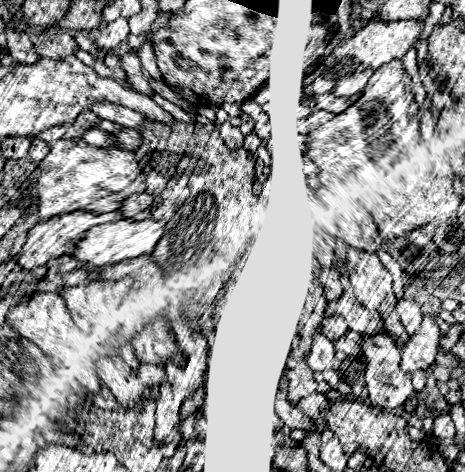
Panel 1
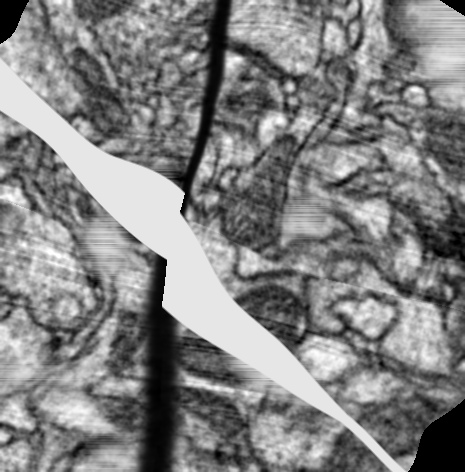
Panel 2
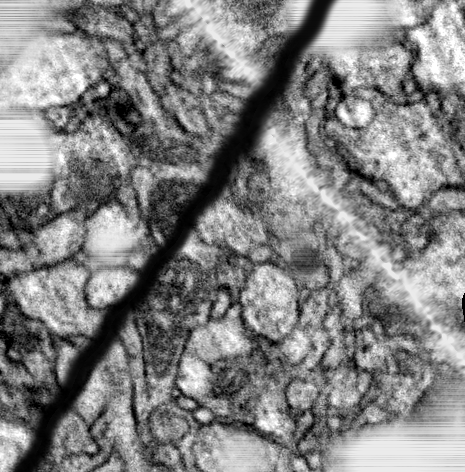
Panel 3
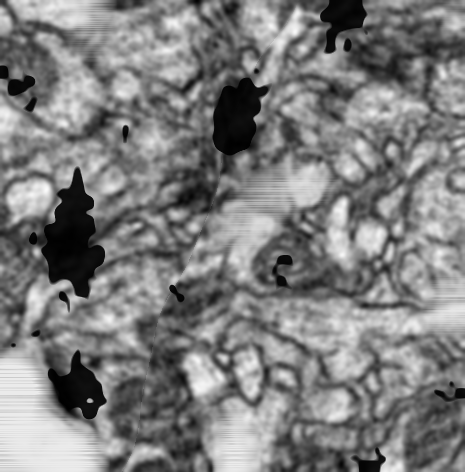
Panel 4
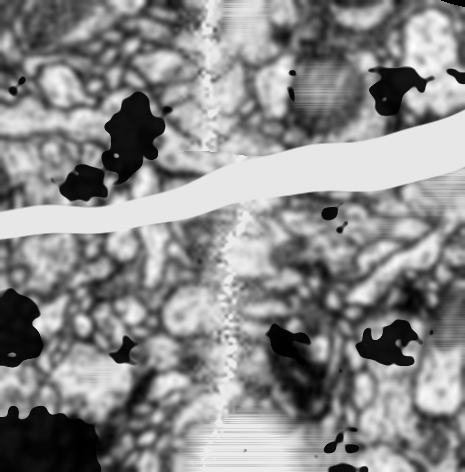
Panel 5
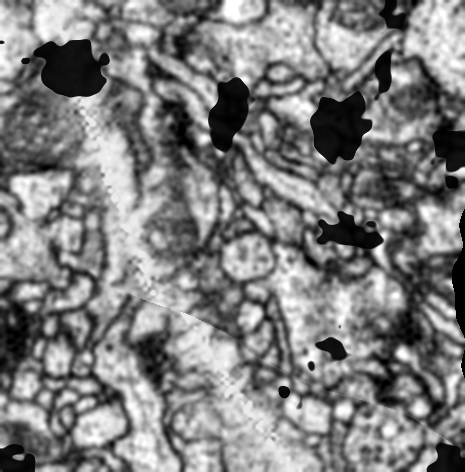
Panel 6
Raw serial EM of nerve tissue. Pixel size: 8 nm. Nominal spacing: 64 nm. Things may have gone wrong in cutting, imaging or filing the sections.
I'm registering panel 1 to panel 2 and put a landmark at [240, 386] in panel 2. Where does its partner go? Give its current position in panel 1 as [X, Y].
[174, 201]

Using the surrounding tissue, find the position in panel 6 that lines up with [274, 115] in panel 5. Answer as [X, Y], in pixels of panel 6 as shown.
[73, 177]

